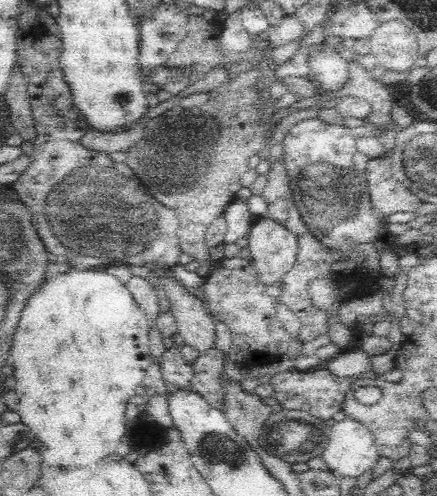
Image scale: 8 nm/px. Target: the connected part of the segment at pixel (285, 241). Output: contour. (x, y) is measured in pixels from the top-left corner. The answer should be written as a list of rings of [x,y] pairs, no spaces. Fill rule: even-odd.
[[[266,218],[252,228],[248,237],[250,259],[260,281],[267,285],[284,281],[284,276],[296,266],[298,236]]]

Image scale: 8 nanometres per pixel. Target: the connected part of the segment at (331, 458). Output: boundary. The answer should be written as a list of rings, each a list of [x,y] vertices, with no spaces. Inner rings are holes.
[[[346,418],[346,420],[336,421],[336,424],[328,429],[327,446],[322,457],[327,468],[336,475],[358,480],[360,476],[374,472],[381,456],[376,447],[374,435],[363,424]]]

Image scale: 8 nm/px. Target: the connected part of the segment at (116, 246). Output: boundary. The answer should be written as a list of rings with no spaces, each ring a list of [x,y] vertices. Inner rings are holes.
[[[41,25],[38,27],[39,30],[32,34],[20,34],[21,39],[17,44],[17,59],[23,65],[36,130],[36,138],[33,140],[34,149],[29,154],[28,168],[9,186],[8,190],[32,210],[32,223],[44,241],[46,257],[48,257],[48,268],[44,279],[76,268],[106,271],[109,266],[118,266],[118,264],[138,266],[146,262],[161,262],[168,267],[175,264],[181,253],[177,239],[179,216],[174,210],[162,205],[143,186],[142,180],[126,163],[118,163],[110,157],[110,153],[95,151],[94,148],[87,148],[86,144],[83,144],[83,137],[91,132],[91,125],[77,110],[71,87],[62,71],[62,41],[57,40]]]

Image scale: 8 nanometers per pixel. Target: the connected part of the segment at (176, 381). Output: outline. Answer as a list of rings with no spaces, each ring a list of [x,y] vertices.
[[[178,348],[167,350],[165,355],[157,361],[162,367],[162,375],[168,386],[174,386],[181,392],[192,392],[192,378],[194,378],[194,369],[186,360],[182,359]]]

